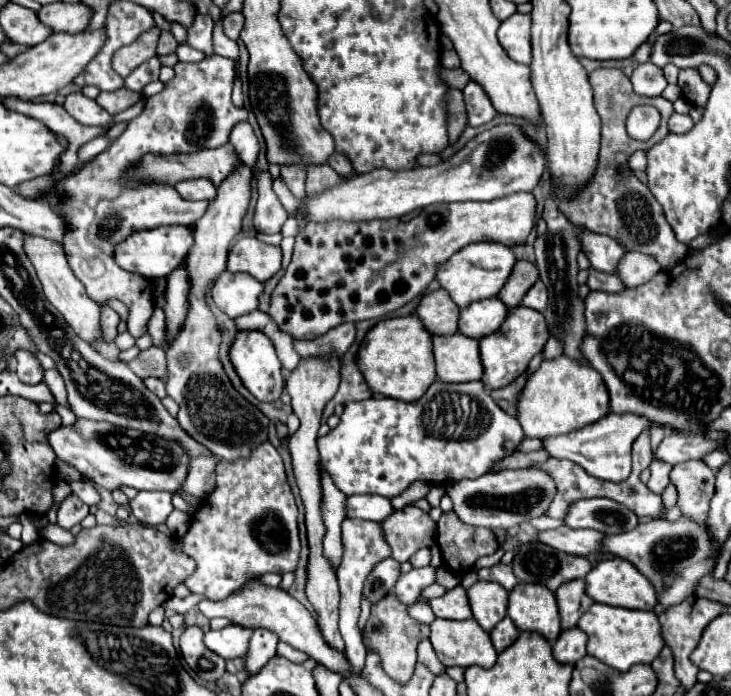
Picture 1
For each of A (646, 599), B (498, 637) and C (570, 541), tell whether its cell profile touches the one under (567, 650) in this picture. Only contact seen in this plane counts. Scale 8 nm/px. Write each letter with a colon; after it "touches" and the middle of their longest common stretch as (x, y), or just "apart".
A: apart
B: apart
C: apart

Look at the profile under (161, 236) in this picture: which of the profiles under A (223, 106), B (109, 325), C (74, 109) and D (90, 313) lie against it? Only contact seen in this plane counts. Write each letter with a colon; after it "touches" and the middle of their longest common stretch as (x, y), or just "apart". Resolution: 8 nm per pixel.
A: touches (135, 232)
B: apart
C: apart
D: apart

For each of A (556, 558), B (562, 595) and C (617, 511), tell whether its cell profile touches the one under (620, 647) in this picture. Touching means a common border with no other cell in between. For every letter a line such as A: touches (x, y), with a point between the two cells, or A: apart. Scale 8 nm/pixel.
A: apart
B: touches (584, 614)
C: apart

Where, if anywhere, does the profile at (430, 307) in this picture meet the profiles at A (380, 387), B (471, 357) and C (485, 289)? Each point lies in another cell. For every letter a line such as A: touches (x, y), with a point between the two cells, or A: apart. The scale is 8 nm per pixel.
A: touches (422, 324)
B: touches (444, 334)
C: touches (451, 297)

